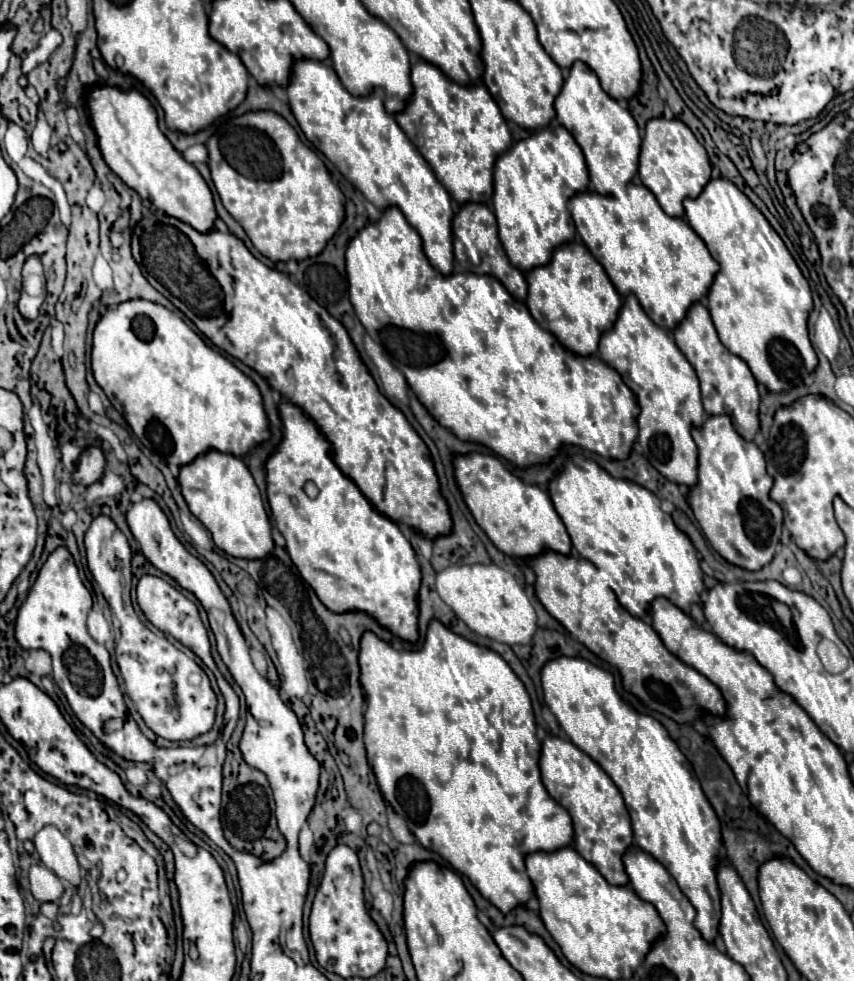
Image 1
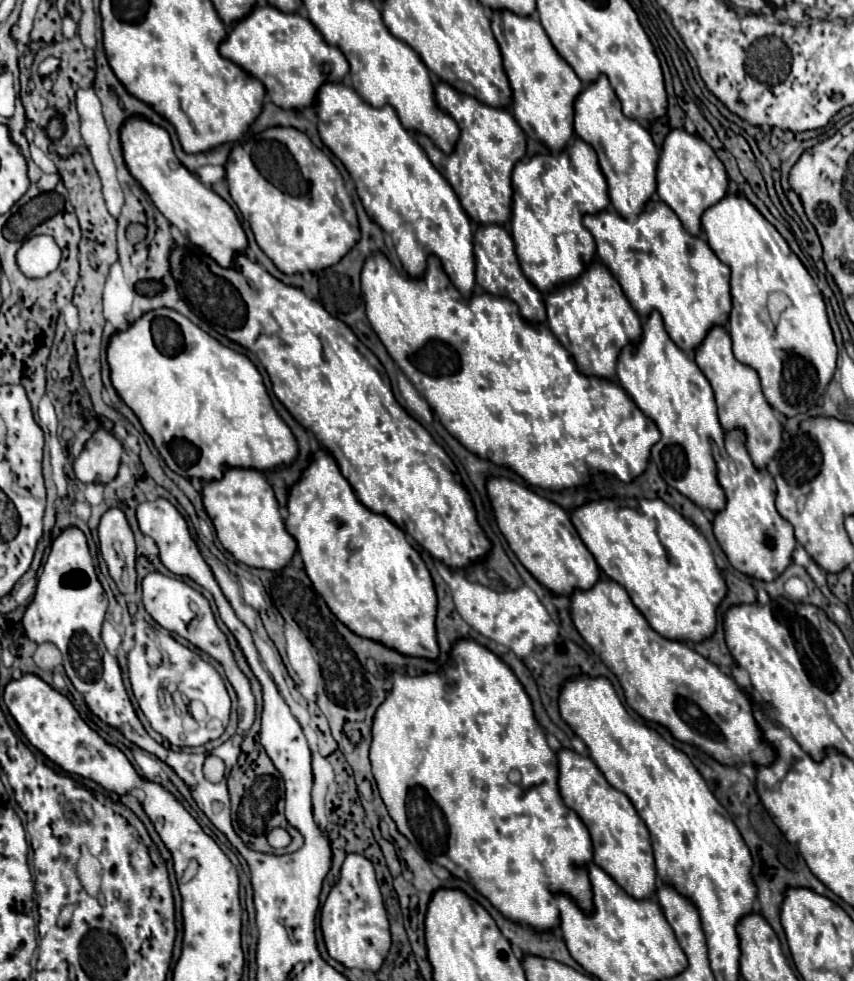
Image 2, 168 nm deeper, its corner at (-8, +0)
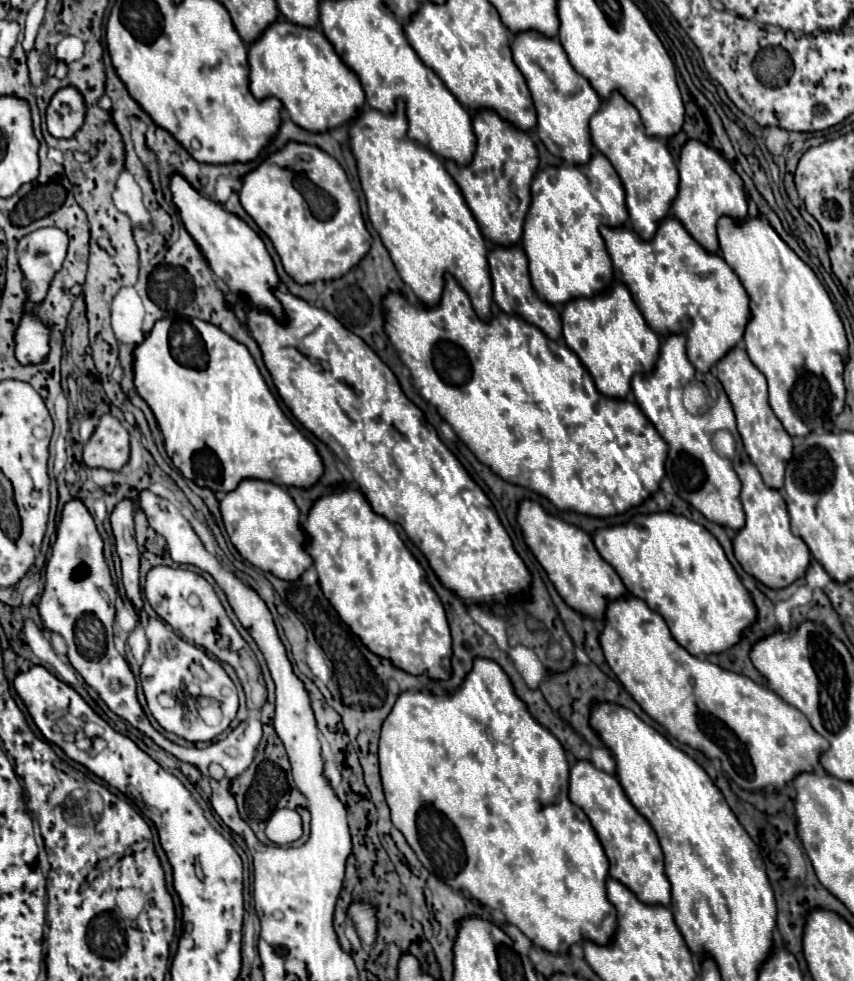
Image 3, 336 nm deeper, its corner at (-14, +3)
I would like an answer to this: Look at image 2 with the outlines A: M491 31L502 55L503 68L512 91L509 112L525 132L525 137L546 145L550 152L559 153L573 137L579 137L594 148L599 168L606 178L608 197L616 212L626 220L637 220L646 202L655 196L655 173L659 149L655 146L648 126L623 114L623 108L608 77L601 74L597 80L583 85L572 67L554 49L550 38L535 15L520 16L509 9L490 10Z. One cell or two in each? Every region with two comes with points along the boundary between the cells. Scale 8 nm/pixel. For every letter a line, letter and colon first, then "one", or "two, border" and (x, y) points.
A: two, border (583, 85), (573, 101), (572, 125), (574, 135)

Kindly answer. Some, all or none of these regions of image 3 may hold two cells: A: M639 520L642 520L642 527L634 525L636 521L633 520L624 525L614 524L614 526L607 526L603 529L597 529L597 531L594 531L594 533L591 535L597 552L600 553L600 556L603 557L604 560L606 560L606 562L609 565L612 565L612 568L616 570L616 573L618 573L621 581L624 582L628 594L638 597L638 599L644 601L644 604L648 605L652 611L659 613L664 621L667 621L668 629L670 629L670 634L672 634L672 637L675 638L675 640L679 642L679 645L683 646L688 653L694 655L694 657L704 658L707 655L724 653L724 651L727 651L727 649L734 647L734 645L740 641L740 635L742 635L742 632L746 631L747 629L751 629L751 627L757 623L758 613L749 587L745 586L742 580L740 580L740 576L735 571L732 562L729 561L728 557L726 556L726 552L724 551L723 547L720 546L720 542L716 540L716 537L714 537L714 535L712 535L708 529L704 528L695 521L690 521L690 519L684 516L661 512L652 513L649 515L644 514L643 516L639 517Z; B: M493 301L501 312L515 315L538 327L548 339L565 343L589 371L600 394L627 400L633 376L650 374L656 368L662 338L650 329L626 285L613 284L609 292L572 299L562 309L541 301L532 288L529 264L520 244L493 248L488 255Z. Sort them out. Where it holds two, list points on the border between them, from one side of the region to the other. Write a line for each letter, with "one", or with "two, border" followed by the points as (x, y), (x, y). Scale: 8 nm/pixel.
A: one
B: two, border (561, 309), (560, 332), (562, 341)

